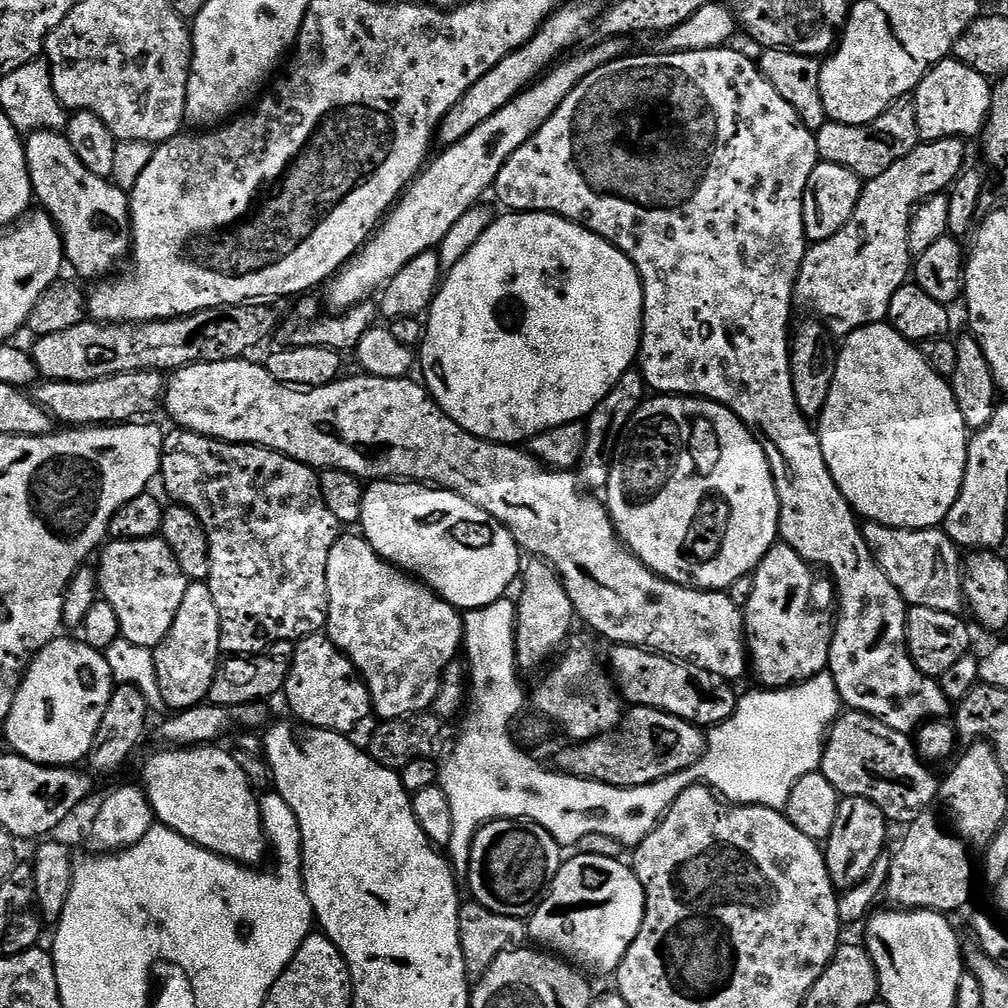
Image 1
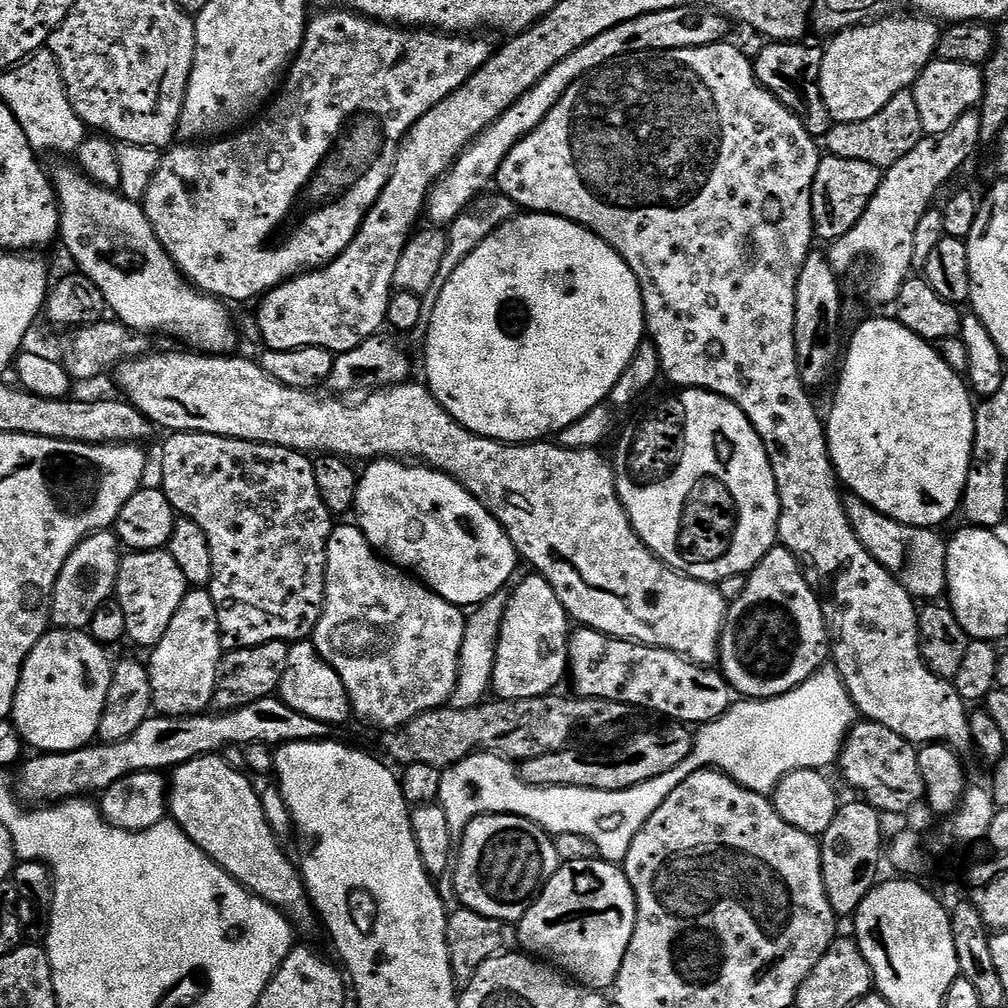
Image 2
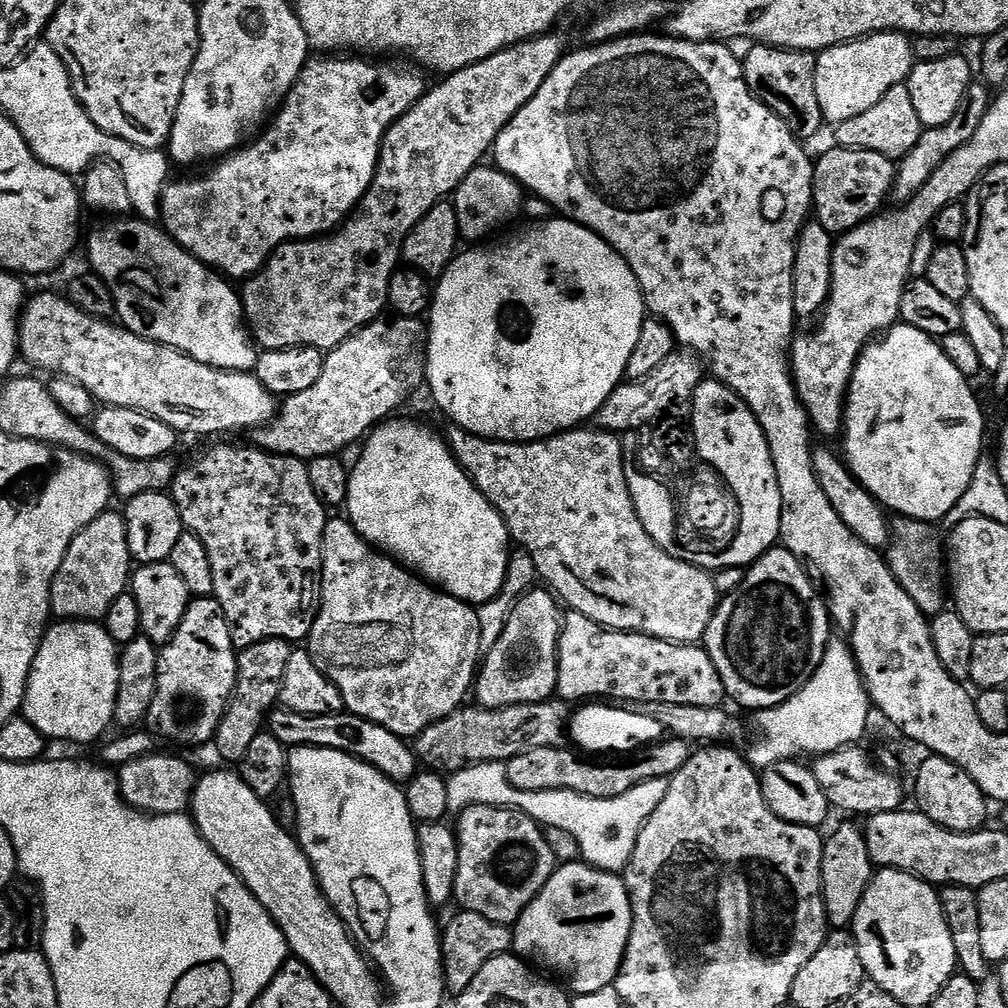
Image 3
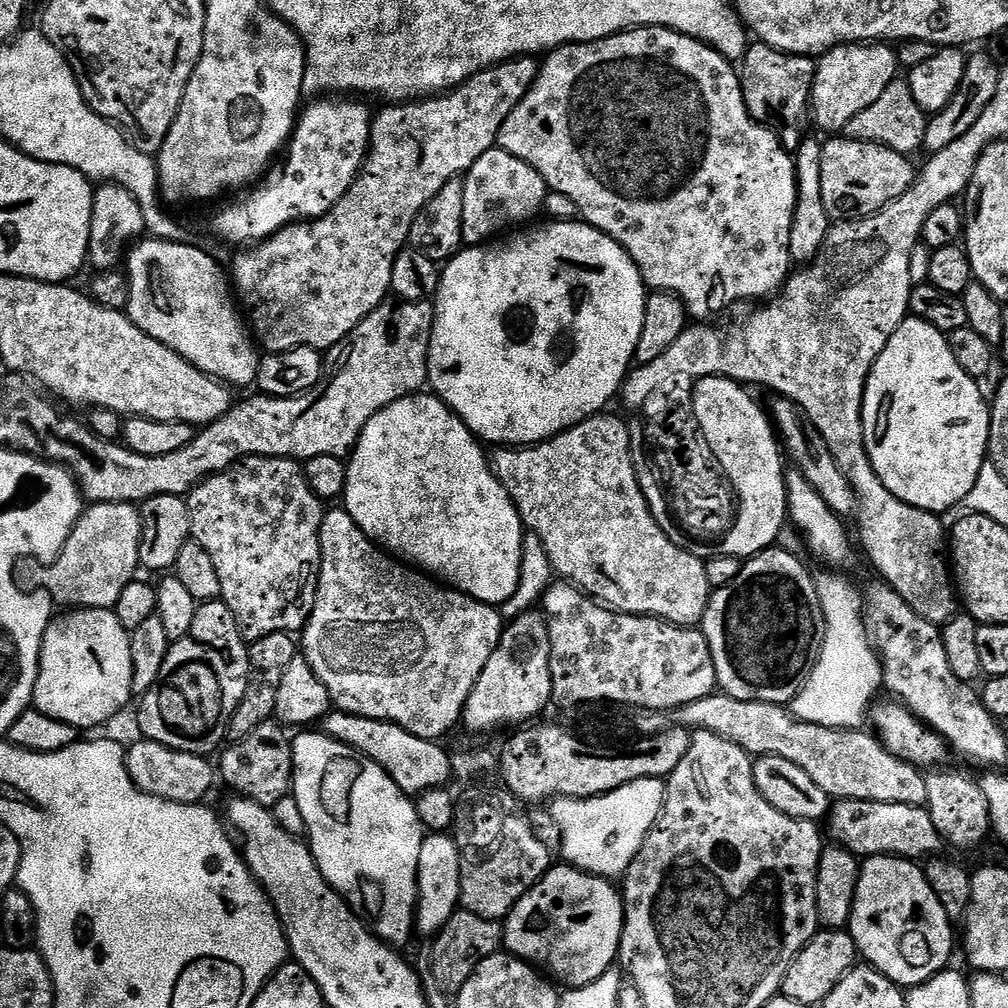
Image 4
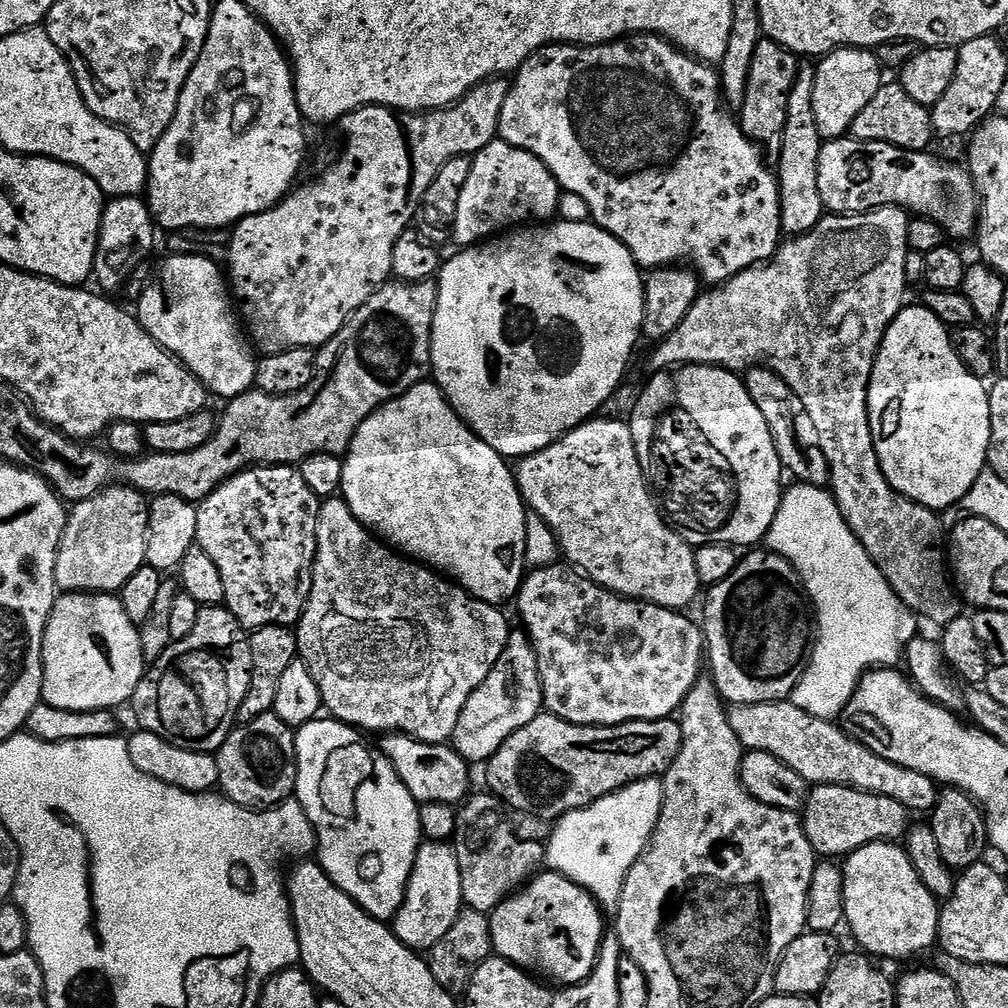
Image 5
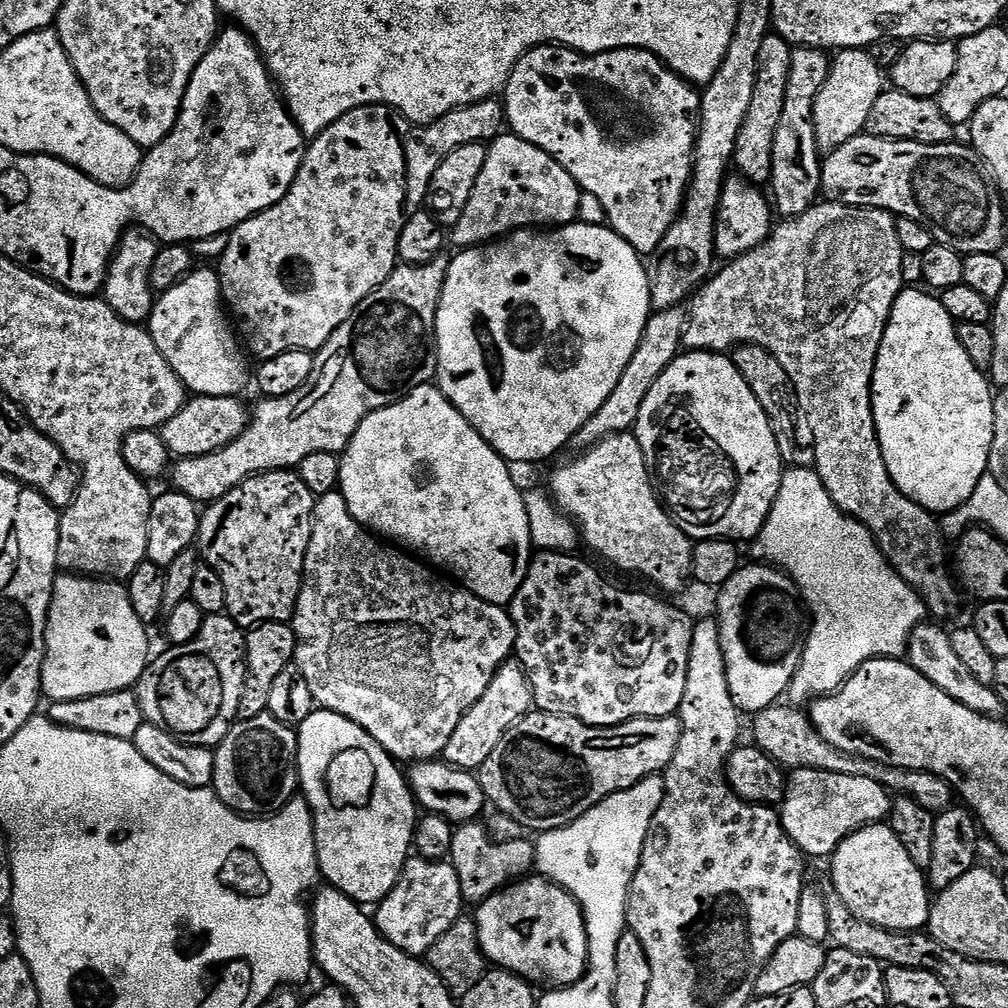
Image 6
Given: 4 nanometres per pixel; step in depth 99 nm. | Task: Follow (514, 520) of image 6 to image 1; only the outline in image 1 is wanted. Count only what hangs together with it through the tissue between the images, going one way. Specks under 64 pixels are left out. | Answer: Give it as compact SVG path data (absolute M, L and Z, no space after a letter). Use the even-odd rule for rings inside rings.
M374 480L371 481L364 489L364 497L362 498L362 514L358 525L359 531L362 533L368 545L370 545L378 555L388 564L399 568L401 572L417 579L421 584L432 589L437 596L441 596L448 604L457 610L471 610L473 608L485 608L490 606L496 600L505 599L508 587L517 583L518 577L522 572L522 549L517 544L515 538L512 537L512 531L509 528L502 527L498 521L490 514L486 514L486 510L482 510L478 506L474 506L466 498L462 498L453 492L447 492L445 488L438 488L421 484L419 482L397 482L394 480Z

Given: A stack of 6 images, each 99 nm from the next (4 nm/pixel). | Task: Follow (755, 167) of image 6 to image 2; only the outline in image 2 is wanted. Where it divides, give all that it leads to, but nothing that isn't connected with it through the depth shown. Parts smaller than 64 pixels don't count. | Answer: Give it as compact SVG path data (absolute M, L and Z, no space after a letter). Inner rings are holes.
M768 42L754 57L756 80L760 87L774 94L774 98L778 98L784 108L789 108L814 138L825 136L834 123L826 110L826 102L820 89L823 57L824 48L811 48L808 42Z

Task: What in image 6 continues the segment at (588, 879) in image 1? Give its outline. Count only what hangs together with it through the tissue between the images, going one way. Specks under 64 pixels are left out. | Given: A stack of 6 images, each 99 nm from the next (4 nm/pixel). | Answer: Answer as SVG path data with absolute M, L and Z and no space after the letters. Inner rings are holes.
M524 878L513 882L488 900L483 900L474 912L478 938L485 957L497 969L513 972L533 985L548 984L553 989L577 984L588 969L588 935L584 925L584 912L571 894L543 878Z

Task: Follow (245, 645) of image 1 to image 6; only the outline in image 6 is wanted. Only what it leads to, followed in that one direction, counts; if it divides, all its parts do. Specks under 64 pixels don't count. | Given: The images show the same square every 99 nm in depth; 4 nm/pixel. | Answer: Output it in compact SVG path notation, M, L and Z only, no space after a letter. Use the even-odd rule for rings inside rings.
M281 470L278 472L261 472L258 476L252 476L244 480L230 494L218 498L213 504L203 509L200 517L200 535L198 537L198 552L203 563L209 564L214 570L218 570L218 578L222 578L222 586L226 586L226 612L232 617L233 622L239 624L241 629L251 630L257 624L286 624L291 621L296 612L296 599L300 593L300 587L304 581L304 559L306 550L310 546L312 537L312 515L316 509L317 497L306 490L306 482L302 482L299 474L292 470Z

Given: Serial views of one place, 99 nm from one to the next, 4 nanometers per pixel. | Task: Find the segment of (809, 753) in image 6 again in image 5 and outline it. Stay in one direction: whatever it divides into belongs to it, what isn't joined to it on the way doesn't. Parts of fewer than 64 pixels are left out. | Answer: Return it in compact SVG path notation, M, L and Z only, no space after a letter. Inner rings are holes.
M791 699L775 700L774 702L762 702L761 704L733 704L728 708L728 721L734 726L734 734L738 734L738 742L747 751L765 752L774 754L790 770L800 775L809 786L817 784L837 784L847 788L857 788L870 794L882 794L886 798L894 798L894 802L902 802L902 806L909 813L931 813L938 799L938 785L926 774L918 774L918 770L906 770L906 766L898 766L894 762L886 762L886 758L878 758L874 750L862 746L844 731L839 723L831 720L823 720L814 714L806 714L798 706L794 706Z

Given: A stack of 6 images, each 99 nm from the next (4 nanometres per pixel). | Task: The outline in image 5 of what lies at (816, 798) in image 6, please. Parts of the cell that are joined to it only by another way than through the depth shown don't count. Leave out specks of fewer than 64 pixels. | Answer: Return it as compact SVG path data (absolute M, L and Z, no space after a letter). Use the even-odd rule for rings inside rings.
M837 784L815 785L808 793L808 803L802 809L802 819L806 838L820 858L847 858L854 850L867 844L899 841L910 827L910 813L902 806L902 802L894 802L894 798L886 798L882 794L870 794Z

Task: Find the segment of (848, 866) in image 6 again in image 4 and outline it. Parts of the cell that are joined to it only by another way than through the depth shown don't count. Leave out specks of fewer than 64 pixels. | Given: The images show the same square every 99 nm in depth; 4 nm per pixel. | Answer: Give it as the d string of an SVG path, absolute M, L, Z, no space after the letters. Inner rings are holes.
M869 856L860 865L850 931L857 953L883 976L907 990L949 967L950 917L930 890L919 863L898 856Z

